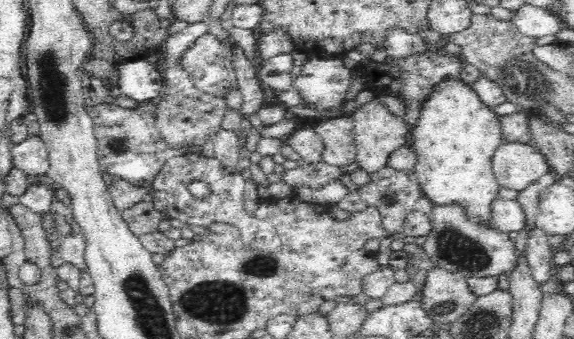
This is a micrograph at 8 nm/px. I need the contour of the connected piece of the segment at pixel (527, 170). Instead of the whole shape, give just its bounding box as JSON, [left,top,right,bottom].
[492,142,552,192]

